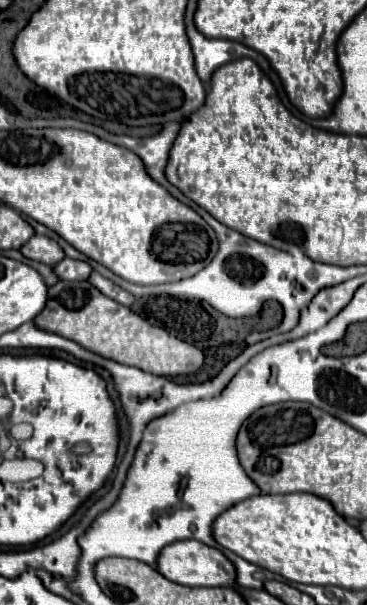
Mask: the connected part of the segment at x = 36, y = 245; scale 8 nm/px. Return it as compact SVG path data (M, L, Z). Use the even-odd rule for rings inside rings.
M32 236L24 246L24 256L56 266L62 260L62 248L48 236Z

